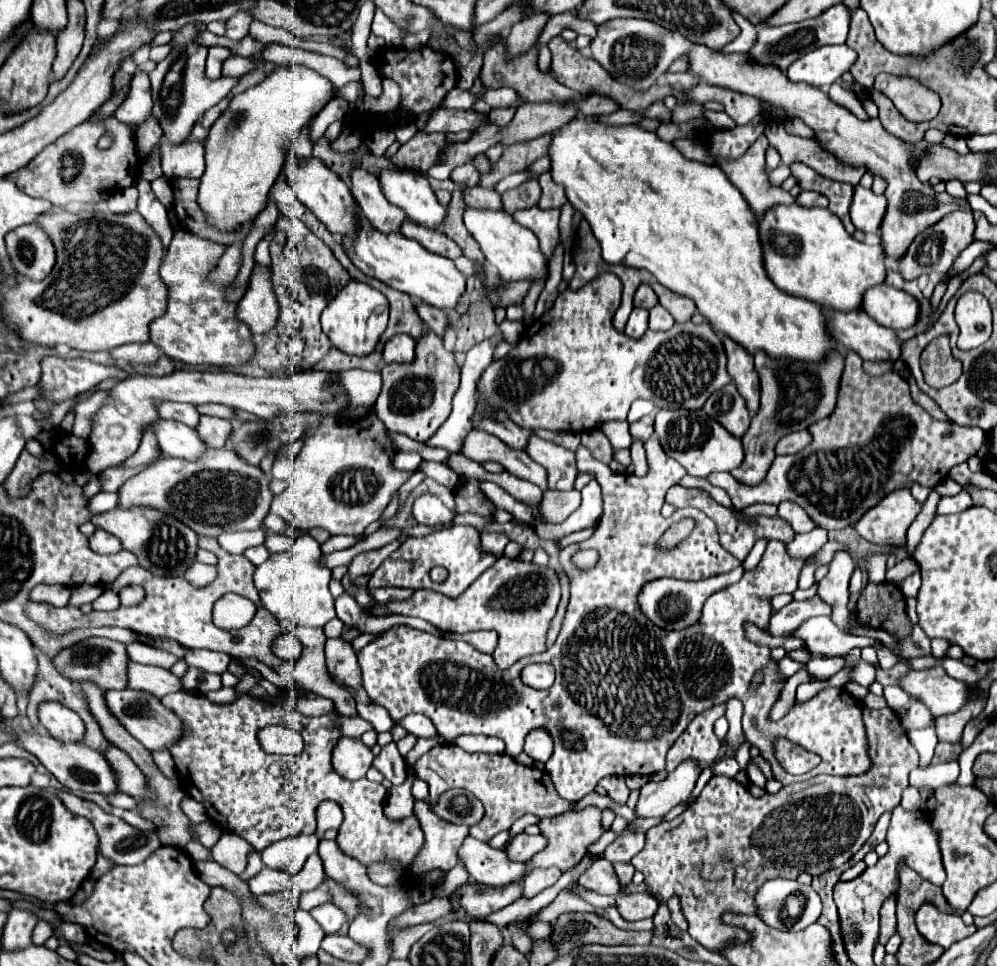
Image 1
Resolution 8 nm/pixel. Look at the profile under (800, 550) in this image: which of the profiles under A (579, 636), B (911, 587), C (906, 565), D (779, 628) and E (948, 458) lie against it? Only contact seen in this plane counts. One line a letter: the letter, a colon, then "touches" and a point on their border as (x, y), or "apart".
A: touches (789, 554)
B: apart
C: apart
D: apart
E: touches (823, 528)

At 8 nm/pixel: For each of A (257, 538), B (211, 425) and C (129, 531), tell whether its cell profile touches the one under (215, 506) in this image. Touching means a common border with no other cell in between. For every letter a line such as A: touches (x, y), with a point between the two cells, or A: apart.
A: touches (239, 530)
B: touches (217, 448)
C: touches (164, 512)

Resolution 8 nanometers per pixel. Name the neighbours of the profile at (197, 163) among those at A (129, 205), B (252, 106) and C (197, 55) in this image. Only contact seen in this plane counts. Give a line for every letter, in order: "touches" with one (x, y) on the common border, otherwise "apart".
A: apart
B: touches (204, 160)
C: touches (175, 144)

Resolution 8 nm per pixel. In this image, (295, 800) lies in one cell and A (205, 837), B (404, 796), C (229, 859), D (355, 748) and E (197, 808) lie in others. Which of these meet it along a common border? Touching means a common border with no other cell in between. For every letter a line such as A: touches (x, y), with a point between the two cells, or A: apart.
A: touches (214, 822)
B: touches (388, 817)
C: touches (242, 837)
D: touches (333, 766)
E: touches (201, 803)

